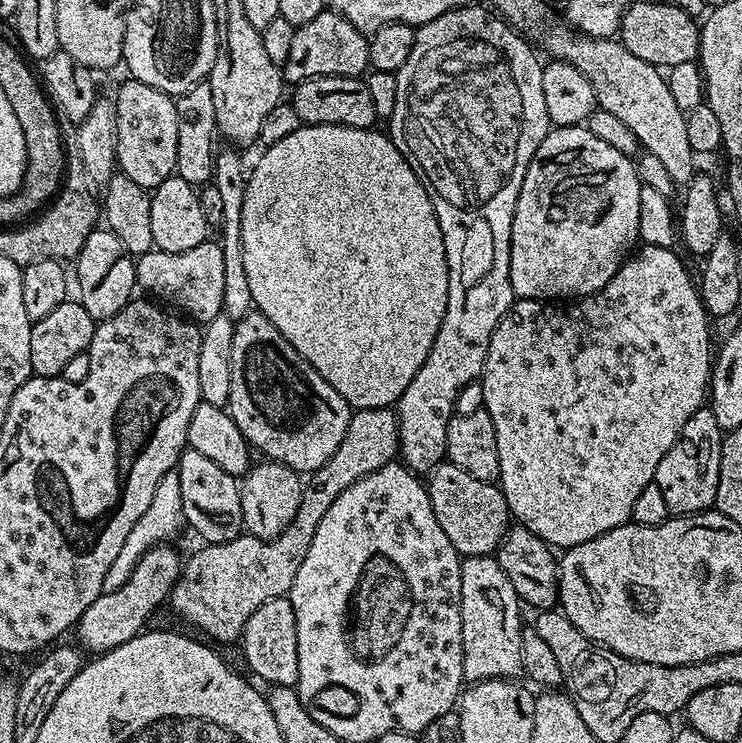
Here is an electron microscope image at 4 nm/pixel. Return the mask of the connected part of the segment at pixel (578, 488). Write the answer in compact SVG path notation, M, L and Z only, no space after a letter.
M644 244L625 260L624 265L593 296L581 296L575 302L561 306L556 302L517 299L505 316L498 322L490 338L490 350L486 354L484 374L478 381L484 395L482 407L494 422L494 436L498 438L499 488L504 492L511 519L517 525L542 538L556 550L567 550L582 542L590 542L618 526L629 523L634 510L634 501L646 486L656 479L658 462L674 446L682 426L706 400L712 374L713 349L708 349L708 323L710 317L704 310L694 276L684 269L684 264L675 256L672 248Z

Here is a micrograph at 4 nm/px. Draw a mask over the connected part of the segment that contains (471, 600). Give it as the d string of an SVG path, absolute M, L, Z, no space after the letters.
M495 555L466 556L460 561L462 574L462 650L464 678L481 680L512 680L522 673L522 601L510 586Z

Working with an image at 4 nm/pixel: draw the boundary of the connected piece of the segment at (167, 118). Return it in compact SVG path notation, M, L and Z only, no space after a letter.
M125 79L126 82L114 95L116 105L116 162L119 171L130 182L138 182L138 186L149 190L162 186L166 178L170 178L176 171L178 158L178 110L176 100L167 92L158 90L154 86L146 86L146 82Z

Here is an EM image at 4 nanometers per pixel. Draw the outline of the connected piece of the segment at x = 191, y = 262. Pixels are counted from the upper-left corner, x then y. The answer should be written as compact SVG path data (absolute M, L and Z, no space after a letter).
M214 240L204 241L182 252L153 248L136 260L137 285L168 300L169 305L174 304L173 307L200 324L207 324L223 313L224 271L223 250Z

